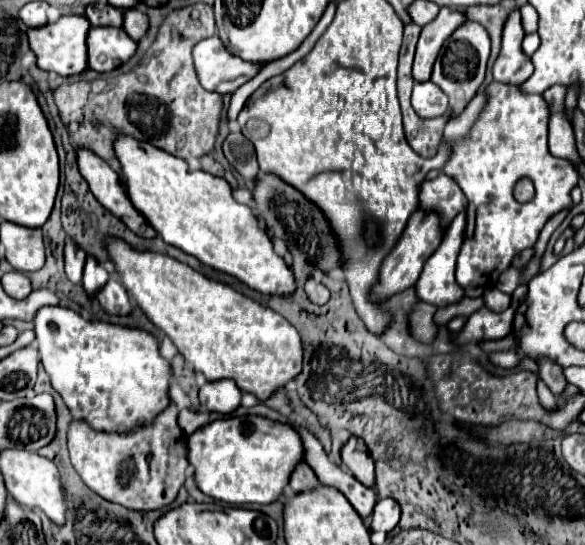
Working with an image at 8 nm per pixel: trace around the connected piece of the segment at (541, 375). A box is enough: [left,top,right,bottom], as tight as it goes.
[536,360,568,396]

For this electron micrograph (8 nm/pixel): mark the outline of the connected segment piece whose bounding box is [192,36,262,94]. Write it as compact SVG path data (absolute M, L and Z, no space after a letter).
M218 36L200 40L192 50L192 60L204 90L218 94L232 94L262 68L260 64L254 66L228 54Z

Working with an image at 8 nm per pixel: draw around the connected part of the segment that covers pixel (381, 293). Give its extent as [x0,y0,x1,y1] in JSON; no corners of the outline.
[376,210,442,298]

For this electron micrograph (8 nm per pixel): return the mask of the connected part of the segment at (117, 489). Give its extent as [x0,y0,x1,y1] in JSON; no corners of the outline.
[68,402,188,510]

